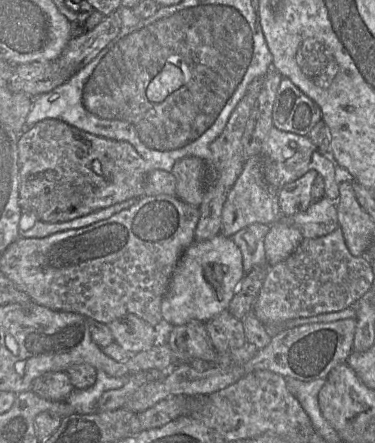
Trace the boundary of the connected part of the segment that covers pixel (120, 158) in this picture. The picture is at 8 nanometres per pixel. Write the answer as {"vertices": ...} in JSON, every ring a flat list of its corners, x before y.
{"vertices":[[45,119,35,125,25,128,17,140,18,164,19,164,19,198,18,204,21,212,33,213,38,221,46,223,57,223,70,221,88,215,92,212,123,202,133,197,143,197,144,195,144,178,146,175,146,166,142,157,137,153,135,148,125,141,111,140,99,137,79,129,57,119]]}

